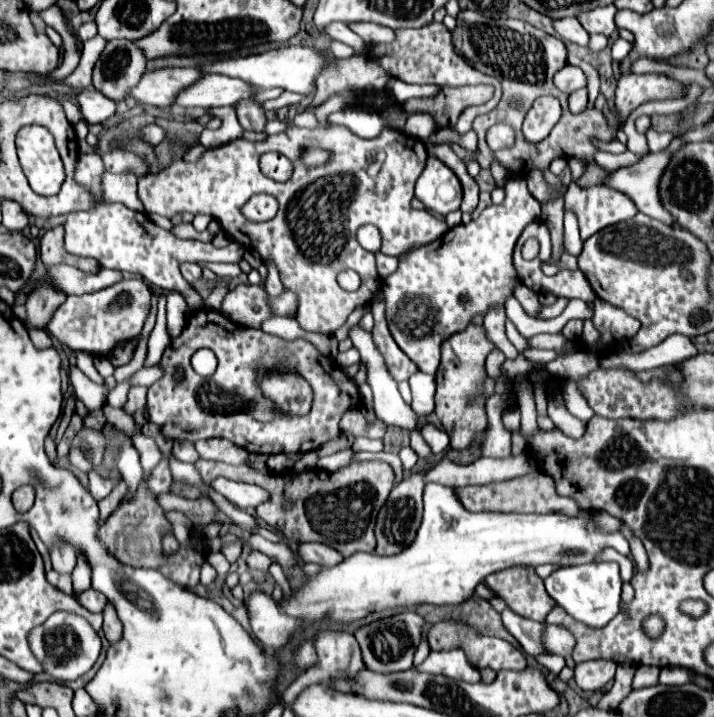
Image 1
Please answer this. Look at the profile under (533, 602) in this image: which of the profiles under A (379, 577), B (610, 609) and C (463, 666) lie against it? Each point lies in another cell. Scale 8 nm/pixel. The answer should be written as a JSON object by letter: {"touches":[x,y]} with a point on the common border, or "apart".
{"A":{"touches":[508,568]},"B":{"touches":[548,592]},"C":"apart"}

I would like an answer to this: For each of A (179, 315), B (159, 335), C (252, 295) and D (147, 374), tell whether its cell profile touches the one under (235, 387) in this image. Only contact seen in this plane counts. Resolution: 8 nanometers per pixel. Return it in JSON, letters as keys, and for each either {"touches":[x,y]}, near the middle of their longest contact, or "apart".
{"A":{"touches":[183,327]},"B":{"touches":[163,352]},"C":{"touches":[227,317]},"D":{"touches":[161,377]}}

